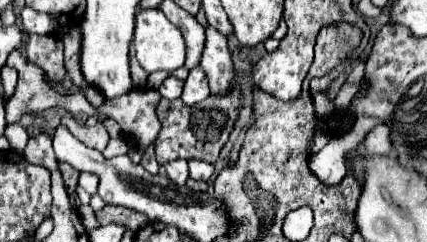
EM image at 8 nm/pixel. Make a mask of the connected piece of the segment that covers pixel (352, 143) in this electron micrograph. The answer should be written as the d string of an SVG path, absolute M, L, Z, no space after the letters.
M359 115L355 121L355 127L349 135L341 137L341 139L331 139L327 143L327 147L323 147L317 155L313 155L309 159L309 169L315 177L319 177L321 183L325 185L337 185L341 183L341 179L347 175L345 171L345 163L343 163L343 155L349 151L355 151L359 141L363 139L363 135L367 131L371 131L375 125L379 125L381 121L375 117L365 117Z

